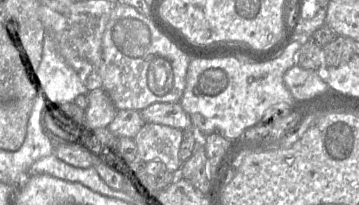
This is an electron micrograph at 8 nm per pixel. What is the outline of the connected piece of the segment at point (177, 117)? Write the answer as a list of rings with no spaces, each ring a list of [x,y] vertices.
[[[155,102],[140,111],[145,123],[156,123],[179,128],[192,129],[190,116],[180,102]]]

